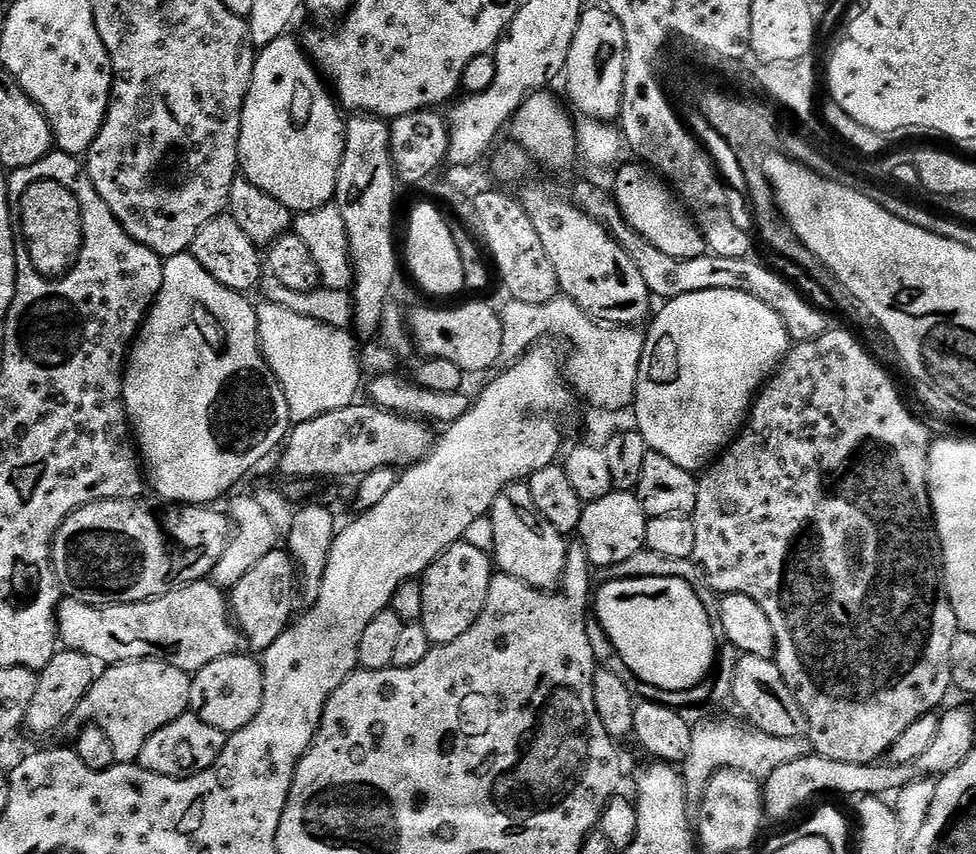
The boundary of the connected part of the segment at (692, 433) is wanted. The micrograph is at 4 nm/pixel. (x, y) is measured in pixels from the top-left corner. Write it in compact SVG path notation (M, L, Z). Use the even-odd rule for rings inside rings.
M702 290L698 294L686 294L682 298L667 301L661 308L664 309L657 316L655 313L651 317L646 328L644 353L640 359L640 369L634 389L634 413L636 412L634 428L635 431L642 434L642 438L648 443L651 451L670 458L670 462L674 462L674 466L682 466L682 470L696 474L707 468L720 455L725 445L744 427L753 400L756 399L760 389L764 387L772 373L780 367L781 360L788 355L790 339L783 322L776 316L774 310L770 310L770 306L766 306L762 302L758 302L758 298L738 290Z

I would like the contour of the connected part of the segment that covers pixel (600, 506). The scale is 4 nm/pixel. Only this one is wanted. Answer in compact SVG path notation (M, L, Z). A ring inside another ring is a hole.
M612 491L598 502L586 504L578 529L578 543L586 550L587 563L597 570L613 568L633 554L645 551L646 526L650 517L642 510L635 492Z

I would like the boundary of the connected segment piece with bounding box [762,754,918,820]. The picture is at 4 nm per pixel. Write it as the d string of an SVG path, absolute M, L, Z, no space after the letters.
M810 754L806 758L798 758L794 762L786 762L778 766L766 777L762 784L764 797L764 811L769 817L780 820L791 812L796 812L807 800L815 798L819 792L841 792L844 796L875 796L877 794L895 793L897 790L911 784L917 779L918 772L915 767L894 768L891 766L873 766L870 764L847 764L834 762L830 758L822 758Z

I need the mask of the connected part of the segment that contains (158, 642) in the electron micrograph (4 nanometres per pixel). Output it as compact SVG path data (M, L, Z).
M207 579L173 588L164 596L137 604L83 604L61 599L56 609L56 631L69 652L83 652L101 665L126 660L160 660L189 674L201 672L210 662L241 651L242 637L231 615L225 593Z

